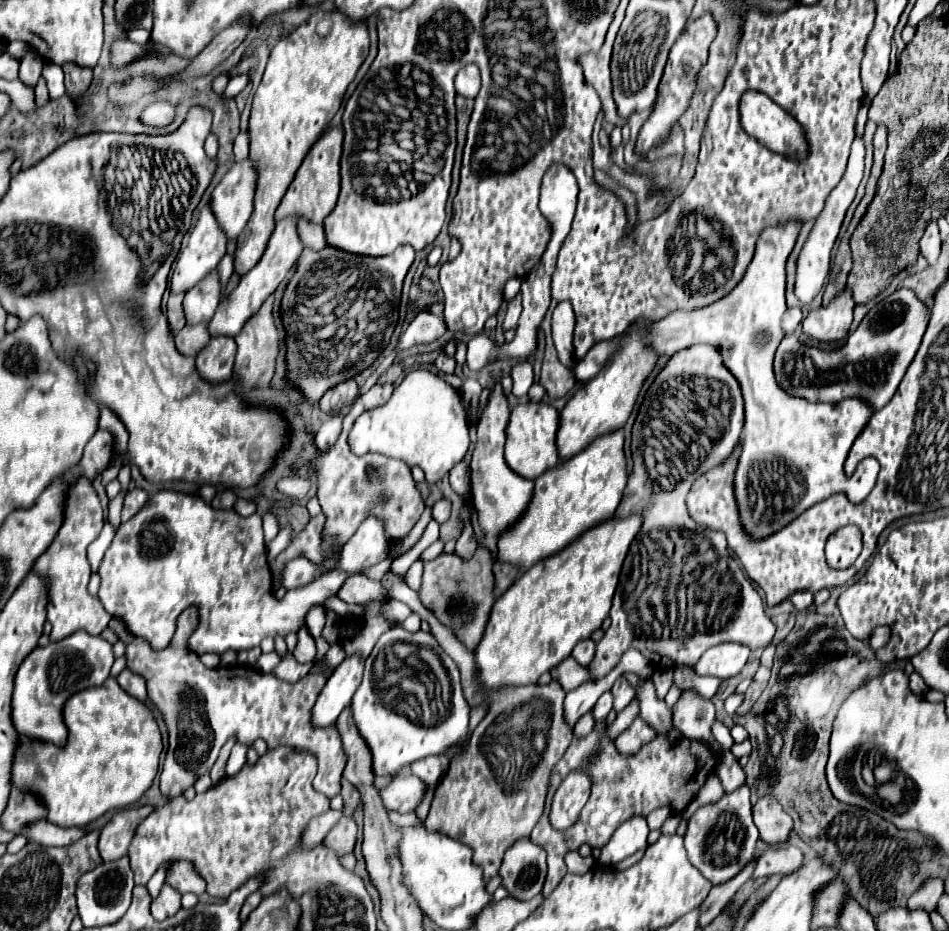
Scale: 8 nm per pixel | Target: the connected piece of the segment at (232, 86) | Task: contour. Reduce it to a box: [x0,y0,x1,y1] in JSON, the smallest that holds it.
[221,75,249,99]

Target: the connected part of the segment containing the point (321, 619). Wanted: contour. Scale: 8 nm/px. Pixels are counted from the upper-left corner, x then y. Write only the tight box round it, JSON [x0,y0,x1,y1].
[307,609,325,637]

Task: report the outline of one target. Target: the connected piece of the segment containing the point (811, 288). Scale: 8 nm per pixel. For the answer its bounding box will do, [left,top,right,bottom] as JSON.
[795,139,865,303]

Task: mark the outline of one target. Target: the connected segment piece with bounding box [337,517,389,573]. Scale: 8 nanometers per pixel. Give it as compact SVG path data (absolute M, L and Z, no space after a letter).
M373 517L363 523L353 535L353 539L349 539L343 547L339 561L341 565L337 569L355 573L383 561L389 555L389 543L385 541L385 533L381 527L383 525Z

